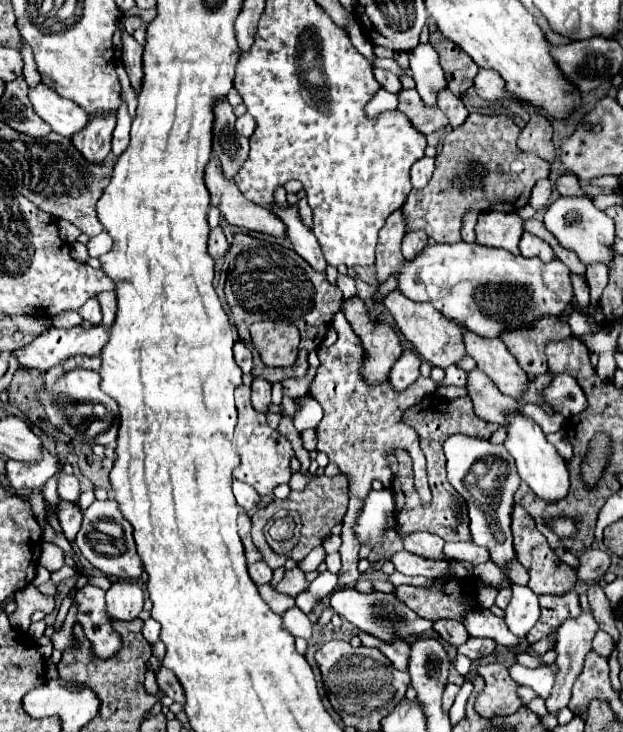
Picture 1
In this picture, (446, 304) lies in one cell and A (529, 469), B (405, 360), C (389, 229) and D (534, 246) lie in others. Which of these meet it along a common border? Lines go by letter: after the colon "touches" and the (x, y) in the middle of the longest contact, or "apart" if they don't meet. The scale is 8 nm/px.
A: apart
B: apart
C: touches (398, 265)
D: touches (538, 258)

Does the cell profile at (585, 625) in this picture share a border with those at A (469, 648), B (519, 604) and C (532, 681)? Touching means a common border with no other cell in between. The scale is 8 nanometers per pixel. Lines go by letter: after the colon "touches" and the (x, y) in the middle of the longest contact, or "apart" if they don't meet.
A: apart
B: apart
C: touches (554, 681)

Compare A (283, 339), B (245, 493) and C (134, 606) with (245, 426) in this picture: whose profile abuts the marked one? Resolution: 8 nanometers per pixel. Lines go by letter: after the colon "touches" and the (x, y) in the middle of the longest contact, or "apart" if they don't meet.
A: apart
B: touches (250, 486)
C: apart

